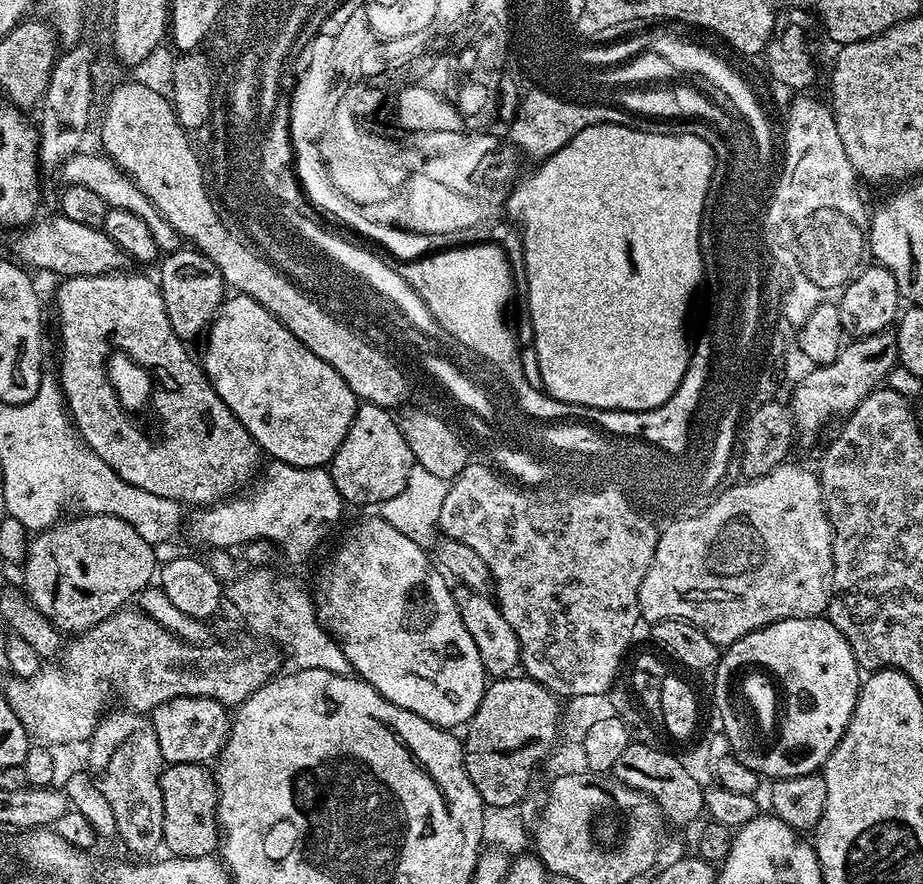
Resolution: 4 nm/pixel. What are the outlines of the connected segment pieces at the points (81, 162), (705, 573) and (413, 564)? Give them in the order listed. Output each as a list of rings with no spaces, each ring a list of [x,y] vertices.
[[[79,152],[65,161],[60,167],[58,174],[62,176],[65,185],[76,185],[89,188],[94,194],[106,201],[110,208],[122,209],[131,214],[137,221],[141,221],[150,230],[155,244],[163,253],[175,252],[182,246],[179,234],[164,218],[153,203],[142,193],[141,188],[134,180],[129,178],[117,164],[113,163],[108,156],[101,153],[86,154]]]
[[[785,462],[779,464],[774,470],[761,476],[753,476],[745,479],[745,484],[736,484],[733,488],[728,488],[719,493],[715,497],[713,504],[708,509],[693,511],[693,516],[684,516],[681,520],[676,520],[673,524],[668,524],[656,537],[656,549],[654,550],[654,558],[650,562],[650,570],[646,570],[646,578],[642,578],[642,586],[640,587],[640,615],[649,625],[658,623],[660,620],[685,620],[694,626],[698,626],[698,630],[702,630],[702,634],[706,634],[706,638],[710,638],[710,642],[721,646],[732,644],[735,640],[741,640],[746,634],[750,634],[755,628],[764,628],[767,624],[773,624],[779,620],[786,618],[806,618],[807,616],[824,616],[828,610],[828,598],[830,595],[830,577],[832,574],[832,523],[828,520],[828,511],[824,509],[824,495],[820,489],[820,478],[815,471],[812,472],[808,468],[799,468],[793,462]]]
[[[372,514],[369,520],[360,520],[344,536],[344,541],[336,548],[336,553],[332,556],[332,561],[320,572],[320,577],[316,580],[316,589],[311,589],[312,600],[315,604],[317,618],[323,624],[329,635],[340,644],[340,648],[345,652],[346,658],[352,663],[352,671],[361,680],[365,680],[382,698],[394,702],[394,706],[402,706],[418,718],[426,718],[426,722],[436,724],[440,728],[456,730],[467,725],[468,721],[478,710],[478,706],[484,697],[486,687],[486,673],[482,666],[482,658],[478,658],[478,646],[474,646],[474,638],[470,638],[470,633],[466,626],[462,626],[460,611],[456,605],[456,597],[453,589],[448,589],[449,581],[445,573],[434,563],[433,557],[429,555],[423,547],[411,541],[406,534],[390,526],[389,522],[384,521],[379,514]]]

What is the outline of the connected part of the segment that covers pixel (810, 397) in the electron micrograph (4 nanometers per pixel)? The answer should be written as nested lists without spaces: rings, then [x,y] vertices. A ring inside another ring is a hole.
[[[895,331],[861,336],[845,343],[834,362],[813,367],[796,384],[790,403],[790,419],[795,431],[812,436],[823,424],[835,416],[843,417],[860,405],[860,402],[885,383],[888,371],[898,364],[898,342]],[[852,343],[852,344],[851,344]],[[844,412],[844,413],[843,413]]]

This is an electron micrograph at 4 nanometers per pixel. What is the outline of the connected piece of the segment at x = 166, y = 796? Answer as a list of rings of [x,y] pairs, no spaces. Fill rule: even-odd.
[[[170,764],[160,775],[163,803],[163,847],[169,848],[172,856],[202,858],[211,856],[220,847],[222,839],[220,826],[216,822],[216,781],[211,771],[207,772],[204,764]]]

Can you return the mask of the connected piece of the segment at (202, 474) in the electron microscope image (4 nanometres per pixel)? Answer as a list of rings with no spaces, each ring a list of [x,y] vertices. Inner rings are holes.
[[[132,271],[70,276],[59,281],[60,289],[56,292],[56,324],[60,327],[58,383],[60,391],[64,393],[66,412],[88,449],[98,454],[98,458],[102,458],[102,462],[106,462],[114,474],[130,482],[130,486],[138,486],[138,490],[150,490],[150,494],[158,494],[158,498],[176,500],[181,506],[218,504],[253,483],[261,467],[262,449],[230,410],[230,406],[222,402],[216,388],[208,380],[201,361],[188,353],[189,345],[180,340],[178,334],[174,334],[174,326],[170,326],[170,318],[166,318],[166,306],[162,302],[159,283],[153,277],[151,280],[148,276],[139,276]],[[108,348],[128,356],[133,365],[152,368],[152,376],[156,379],[152,404],[160,415],[161,436],[157,444],[128,417],[124,409],[127,407],[113,390],[106,367],[112,350]]]

